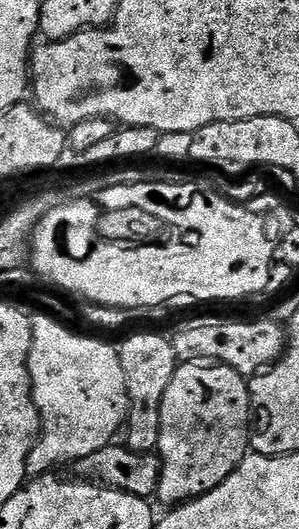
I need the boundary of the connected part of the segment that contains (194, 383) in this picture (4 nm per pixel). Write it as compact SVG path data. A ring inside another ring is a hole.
M199 362L177 366L170 385L160 402L158 434L160 445L160 480L156 495L167 505L188 503L202 497L207 491L218 489L250 451L250 420L253 418L252 398L248 392L248 379L232 367L201 365Z

